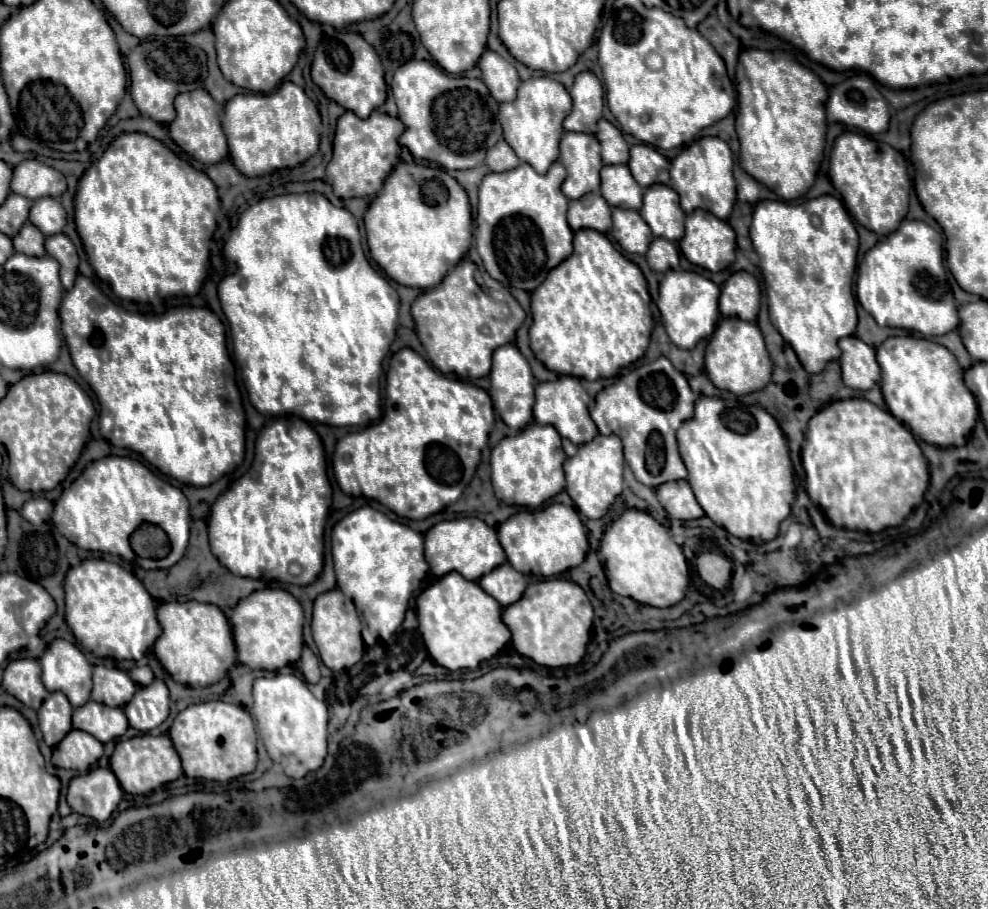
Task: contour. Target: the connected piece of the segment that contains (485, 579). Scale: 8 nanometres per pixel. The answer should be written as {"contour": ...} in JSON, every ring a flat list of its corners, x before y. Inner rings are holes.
{"contour":[[503,563,501,567,497,567,497,571,483,575,479,585,483,587,485,593,493,595,493,599,497,599,503,607,507,607,521,599,527,587,527,577,515,571,509,563]]}

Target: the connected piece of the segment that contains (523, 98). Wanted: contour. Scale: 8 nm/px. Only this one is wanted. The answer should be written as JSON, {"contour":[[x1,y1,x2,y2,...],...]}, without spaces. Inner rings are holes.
{"contour":[[533,77,523,81,517,91,517,99,513,103,501,103,499,107,503,137,523,163,529,163,537,173,543,175,559,157,559,139,563,135,561,123,567,111,569,93,561,83,549,77]]}

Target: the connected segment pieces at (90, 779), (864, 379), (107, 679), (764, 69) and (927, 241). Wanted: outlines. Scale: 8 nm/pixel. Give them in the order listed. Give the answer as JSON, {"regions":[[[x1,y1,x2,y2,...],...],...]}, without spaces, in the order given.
{"regions":[[[93,769,87,775,77,775,69,783,69,807,95,821,107,821,117,809,123,791,111,769]],[[855,335,839,341,841,347,841,371,843,383,851,389,871,389,879,383,879,365,875,359,875,349]],[[95,667,93,669,93,691,91,699,97,703,105,703,109,707,123,707,133,697,137,685,131,681,129,673,121,669]],[[741,51,735,74,741,167,785,201,799,199,815,181,825,147,827,87,783,51]],[[905,219,901,227,879,241,873,249,869,249,859,263,857,269,857,299,861,307,873,315,873,319,881,327,901,327,901,329,911,329,919,331,925,337,933,335,945,335,959,325,959,315,957,315,957,303,951,293,951,287,947,285,947,273,943,267,943,235,933,229,931,225,923,221,909,221]]]}

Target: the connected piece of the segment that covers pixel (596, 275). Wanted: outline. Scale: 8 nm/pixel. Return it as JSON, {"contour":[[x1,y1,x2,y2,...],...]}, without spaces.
{"contour":[[577,231,573,249,573,255,565,259,565,263,549,271,547,279,531,293,531,351,547,369,559,375,573,375,589,381,613,377,623,367,641,359,647,351,653,331,653,317,649,309,651,297,647,291,647,281,641,269,627,257,623,257,611,245,611,241,597,231]]}

